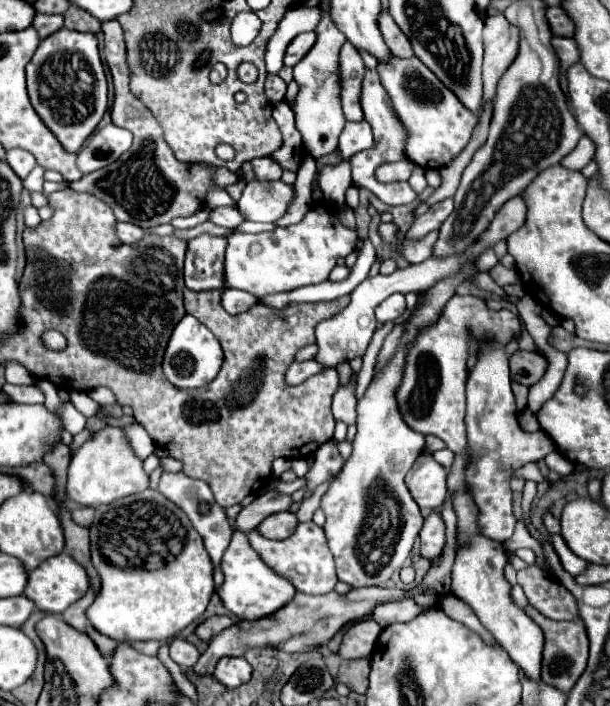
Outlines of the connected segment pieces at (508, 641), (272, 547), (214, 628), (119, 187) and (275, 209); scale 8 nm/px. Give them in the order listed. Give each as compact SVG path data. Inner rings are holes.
M465 452L457 454L457 458L451 466L449 478L447 478L449 490L455 492L453 506L457 512L457 534L461 534L459 538L463 540L463 544L467 544L467 546L463 546L463 550L459 550L459 554L455 558L453 572L451 572L451 592L473 608L473 612L477 614L481 624L497 638L497 642L503 646L503 650L509 654L509 658L513 662L517 662L529 678L539 680L543 634L541 634L541 628L511 598L513 586L503 576L503 568L507 564L507 554L505 554L503 544L477 534L477 512L479 510L469 500L471 496L467 494L467 484L465 484L467 458L465 456L467 456Z
M303 522L297 526L295 534L285 540L269 540L265 536L259 536L259 530L251 530L249 534L251 546L259 552L259 556L269 562L273 570L277 570L281 576L285 576L299 592L303 594L327 594L337 584L335 574L335 562L333 554L329 552L329 546L325 542L323 528L319 528L313 522Z
M211 616L211 618L203 620L203 622L195 628L195 634L197 634L201 640L209 642L215 634L223 632L223 630L229 628L231 624L233 624L233 618L231 618L231 616Z
M117 20L103 22L103 32L105 32L103 54L107 58L109 70L113 74L113 84L115 84L115 104L111 108L111 118L113 124L133 132L133 146L115 164L107 166L101 174L85 174L81 180L73 182L71 188L77 192L89 192L97 196L99 200L107 202L113 208L117 220L133 222L141 228L169 224L177 216L191 216L205 204L207 190L213 184L219 188L227 188L229 184L239 182L239 176L227 170L225 166L213 168L213 166L203 166L199 162L179 162L175 158L173 150L169 150L163 138L163 130L159 122L129 88L131 74L129 74L121 24Z
M283 180L249 182L237 202L241 214L253 222L275 222L279 220L295 198L295 186Z

